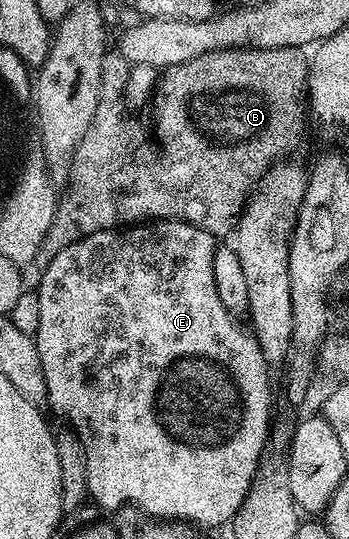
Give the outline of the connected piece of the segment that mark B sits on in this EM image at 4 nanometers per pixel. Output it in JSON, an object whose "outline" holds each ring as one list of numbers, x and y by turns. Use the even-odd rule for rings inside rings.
{"outline":[[223,49,163,70,154,90,160,157,136,161,136,133,124,114,124,84,128,82,130,66,119,51,105,53,94,119,72,152,66,188,56,202,54,219,50,231,46,231,40,253,36,260,21,268,25,290,32,291,39,286,42,267,48,264,49,257,103,229,131,227,149,219,183,219,213,235,231,234,264,172,277,164,283,153,290,152,304,133,308,61,302,54,300,49]]}

